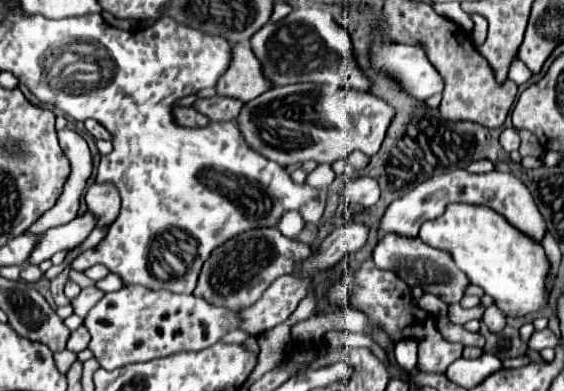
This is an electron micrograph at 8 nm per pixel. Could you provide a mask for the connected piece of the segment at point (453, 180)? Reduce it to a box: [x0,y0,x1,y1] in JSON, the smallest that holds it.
[378,169,548,243]

